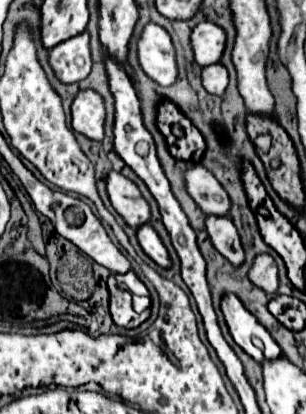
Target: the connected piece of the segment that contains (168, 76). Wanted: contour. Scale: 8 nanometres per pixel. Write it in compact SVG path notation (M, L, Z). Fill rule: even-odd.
M152 22L144 26L138 38L138 62L146 76L160 86L170 86L176 80L178 70L174 46L162 26Z

